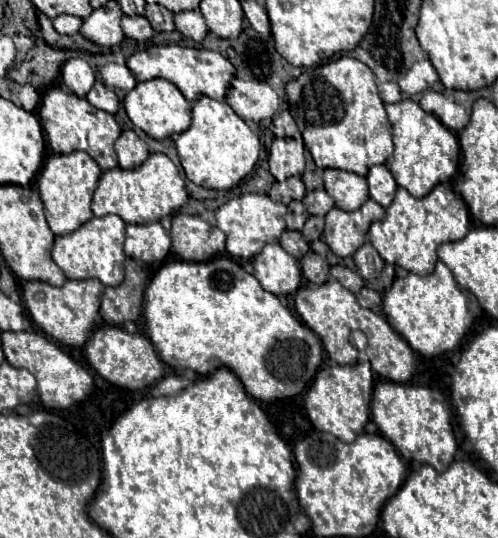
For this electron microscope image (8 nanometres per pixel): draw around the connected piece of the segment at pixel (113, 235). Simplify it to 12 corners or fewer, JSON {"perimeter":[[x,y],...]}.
{"perimeter":[[92,218],[56,236],[52,258],[66,278],[124,280],[126,224]]}

